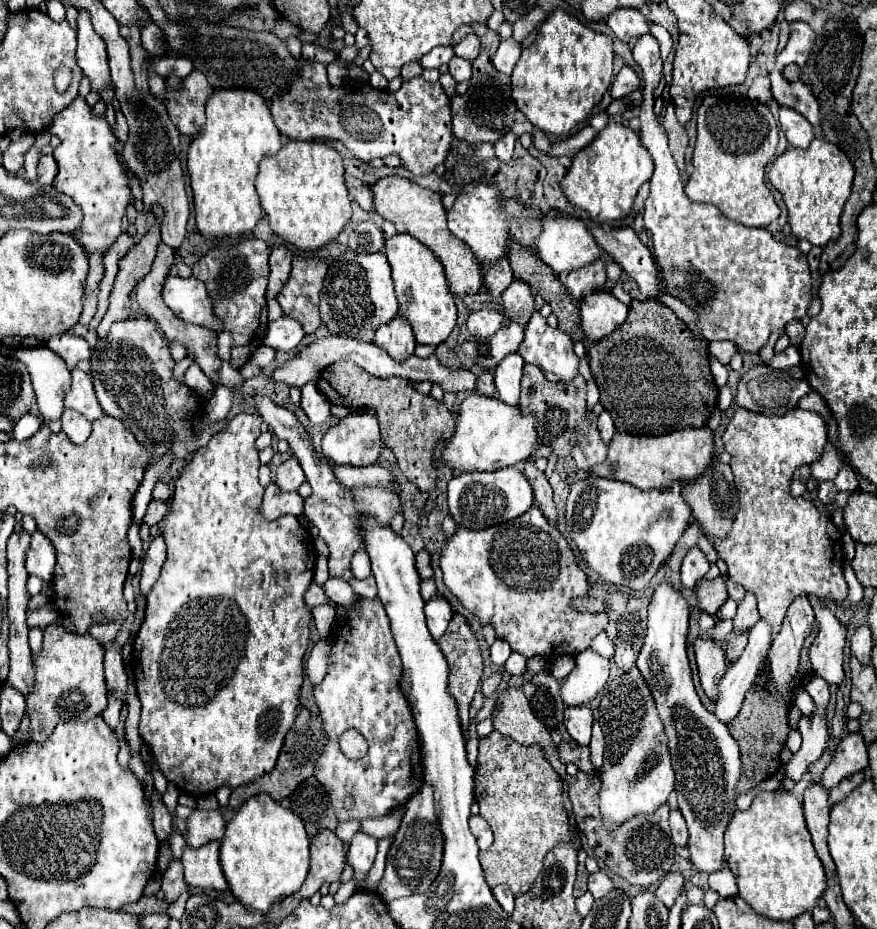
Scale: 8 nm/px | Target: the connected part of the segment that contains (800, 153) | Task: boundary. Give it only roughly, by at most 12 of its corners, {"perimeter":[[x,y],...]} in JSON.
{"perimeter":[[826,140],[790,146],[768,180],[792,234],[840,236],[854,168]]}

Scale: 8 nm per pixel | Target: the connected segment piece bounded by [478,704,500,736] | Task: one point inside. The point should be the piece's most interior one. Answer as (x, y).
(486, 726)

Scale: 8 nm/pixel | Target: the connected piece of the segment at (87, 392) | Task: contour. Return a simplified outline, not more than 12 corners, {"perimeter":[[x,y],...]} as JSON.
{"perimeter":[[72,368],[64,406],[92,422],[104,414],[90,374]]}

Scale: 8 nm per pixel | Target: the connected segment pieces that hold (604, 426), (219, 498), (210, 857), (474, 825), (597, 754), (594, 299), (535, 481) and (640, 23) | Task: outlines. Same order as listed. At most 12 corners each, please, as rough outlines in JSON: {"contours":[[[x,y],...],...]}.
{"contours":[[[606,410],[598,416],[604,444],[614,436],[614,422]],[[262,418],[192,454],[132,646],[186,794],[298,712],[310,532],[258,512]],[[220,842],[184,848],[180,860],[190,886],[228,888]],[[482,816],[470,818],[470,830],[480,850],[494,840],[488,822]],[[594,722],[590,760],[594,768],[602,766],[604,734],[600,724]],[[608,290],[580,300],[590,340],[614,332],[628,314]],[[524,462],[524,474],[534,488],[536,506],[548,520],[556,520],[552,488],[534,466]],[[618,8],[606,22],[622,42],[650,30],[634,8]]]}

